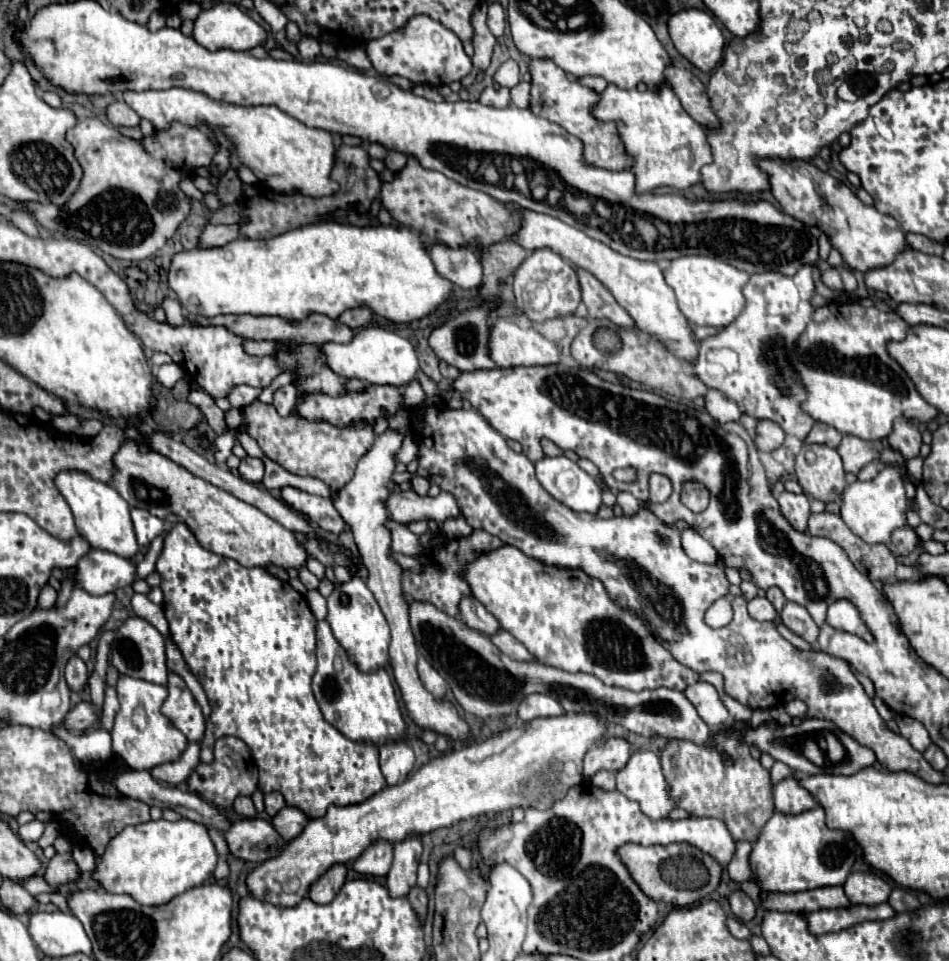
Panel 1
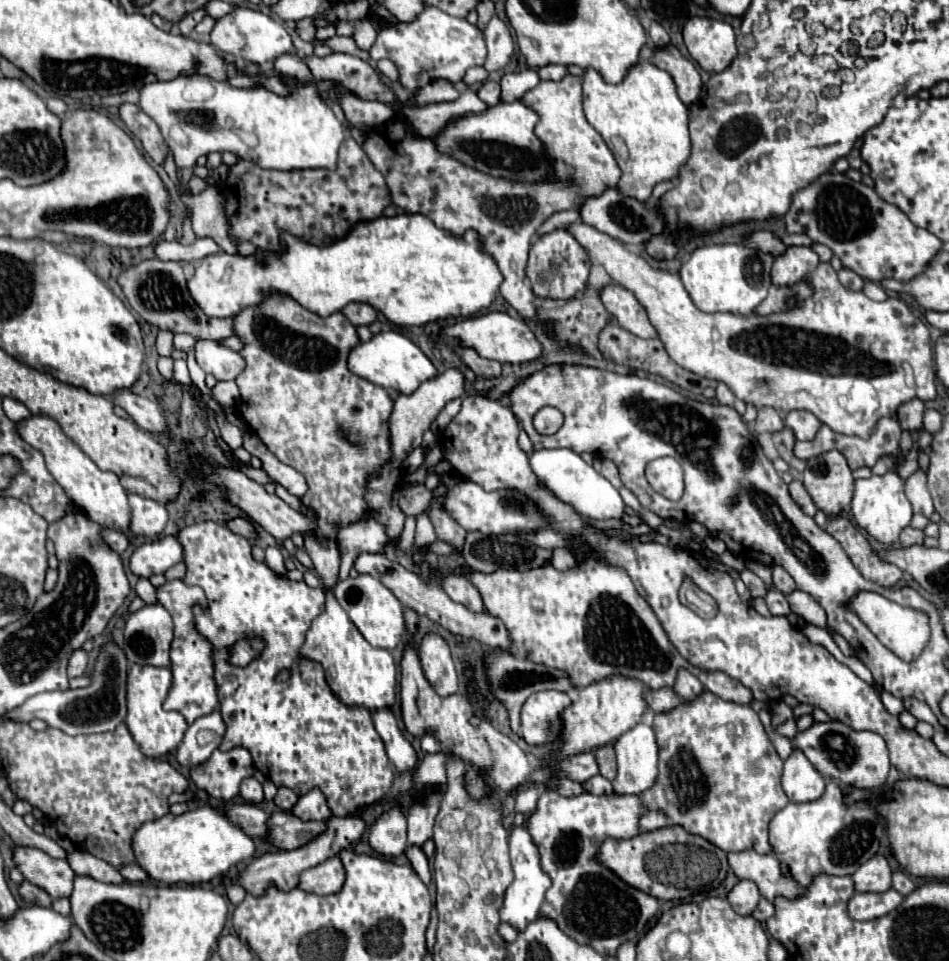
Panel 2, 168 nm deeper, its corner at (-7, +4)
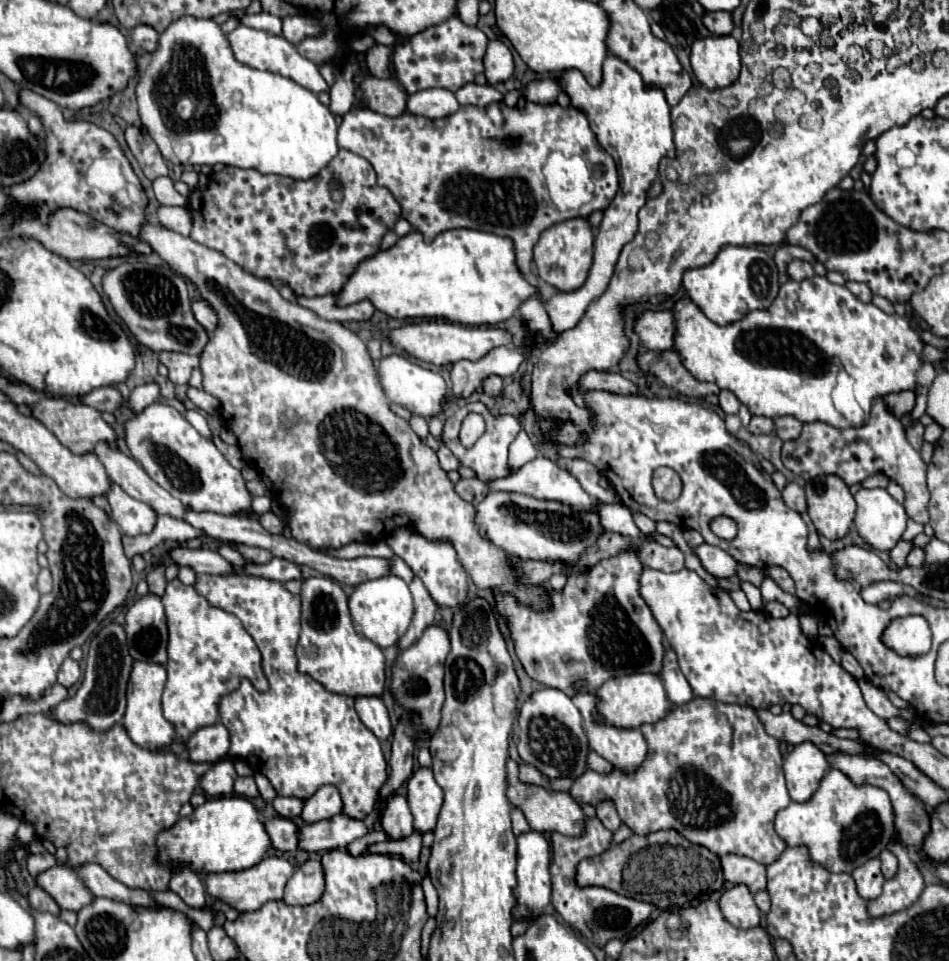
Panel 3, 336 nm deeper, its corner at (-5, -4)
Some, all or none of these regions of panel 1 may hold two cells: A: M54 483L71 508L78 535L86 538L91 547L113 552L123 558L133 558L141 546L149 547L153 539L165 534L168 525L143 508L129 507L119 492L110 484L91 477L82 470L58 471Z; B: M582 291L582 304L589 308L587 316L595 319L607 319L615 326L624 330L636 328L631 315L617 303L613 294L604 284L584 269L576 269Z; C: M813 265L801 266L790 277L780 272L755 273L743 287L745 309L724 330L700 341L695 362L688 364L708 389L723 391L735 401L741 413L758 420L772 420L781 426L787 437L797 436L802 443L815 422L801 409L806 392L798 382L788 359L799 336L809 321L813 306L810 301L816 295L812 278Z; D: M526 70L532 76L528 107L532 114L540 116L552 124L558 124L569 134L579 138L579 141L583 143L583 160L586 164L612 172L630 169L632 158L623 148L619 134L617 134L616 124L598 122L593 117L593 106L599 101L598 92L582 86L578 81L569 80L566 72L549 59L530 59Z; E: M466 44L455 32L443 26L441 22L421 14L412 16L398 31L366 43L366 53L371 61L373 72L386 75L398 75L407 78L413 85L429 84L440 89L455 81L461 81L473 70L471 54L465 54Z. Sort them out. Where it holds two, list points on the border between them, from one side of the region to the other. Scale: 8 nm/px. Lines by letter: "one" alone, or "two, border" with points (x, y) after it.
A: two, border (130, 507), (131, 524), (139, 547)
B: one
C: one
D: one
E: one

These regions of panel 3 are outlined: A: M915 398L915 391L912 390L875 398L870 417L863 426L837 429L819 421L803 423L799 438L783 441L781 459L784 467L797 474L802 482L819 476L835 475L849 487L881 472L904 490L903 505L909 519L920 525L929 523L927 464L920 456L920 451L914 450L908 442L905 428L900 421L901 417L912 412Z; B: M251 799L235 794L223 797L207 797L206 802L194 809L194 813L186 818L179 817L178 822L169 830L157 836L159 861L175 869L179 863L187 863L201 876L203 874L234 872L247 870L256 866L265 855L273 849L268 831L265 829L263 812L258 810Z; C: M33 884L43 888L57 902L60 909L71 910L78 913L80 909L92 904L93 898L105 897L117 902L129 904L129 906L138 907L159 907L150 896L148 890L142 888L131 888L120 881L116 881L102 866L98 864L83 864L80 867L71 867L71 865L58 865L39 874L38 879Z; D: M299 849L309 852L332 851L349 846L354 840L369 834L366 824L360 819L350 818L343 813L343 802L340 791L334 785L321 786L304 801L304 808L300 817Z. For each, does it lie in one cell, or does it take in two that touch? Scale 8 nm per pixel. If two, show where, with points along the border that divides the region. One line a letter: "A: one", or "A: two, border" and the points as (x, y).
A: two, border (883, 397), (883, 403), (899, 419)
B: one
C: two, border (74, 867), (73, 869), (83, 883), (95, 896)
D: two, border (342, 813), (336, 813), (326, 819), (302, 824)

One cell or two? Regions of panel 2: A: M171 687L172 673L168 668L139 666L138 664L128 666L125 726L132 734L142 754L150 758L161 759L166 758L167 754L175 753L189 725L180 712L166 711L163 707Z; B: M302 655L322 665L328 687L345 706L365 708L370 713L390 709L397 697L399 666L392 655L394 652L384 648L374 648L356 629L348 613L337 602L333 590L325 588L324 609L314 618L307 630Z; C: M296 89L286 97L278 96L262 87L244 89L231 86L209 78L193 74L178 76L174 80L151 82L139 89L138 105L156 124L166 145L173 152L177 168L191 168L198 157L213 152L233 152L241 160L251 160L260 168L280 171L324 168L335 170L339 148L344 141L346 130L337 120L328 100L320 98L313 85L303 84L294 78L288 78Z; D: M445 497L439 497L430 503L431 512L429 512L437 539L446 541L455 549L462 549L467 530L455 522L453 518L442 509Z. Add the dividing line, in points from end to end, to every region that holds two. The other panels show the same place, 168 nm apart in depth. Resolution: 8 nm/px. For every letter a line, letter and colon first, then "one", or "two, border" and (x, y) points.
A: one
B: one
C: one
D: one

